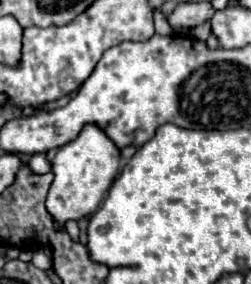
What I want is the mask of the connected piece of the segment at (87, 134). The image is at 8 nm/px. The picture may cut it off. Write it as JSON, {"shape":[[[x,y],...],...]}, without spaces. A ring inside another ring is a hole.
{"shape":[[[94,123],[86,125],[74,141],[58,147],[56,153],[52,155],[54,181],[46,197],[46,209],[48,213],[52,213],[52,217],[56,217],[56,227],[64,229],[64,223],[68,219],[92,215],[100,207],[108,189],[112,187],[118,169],[120,169],[120,149]]]}

